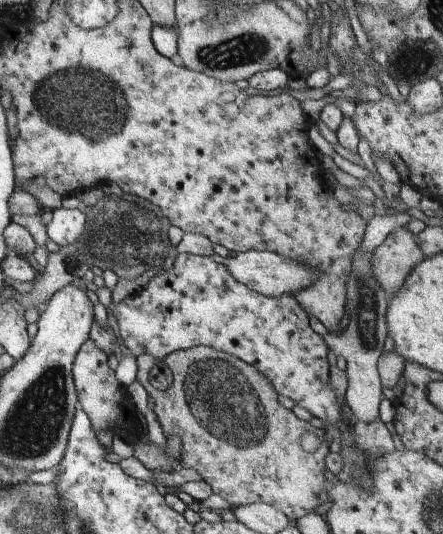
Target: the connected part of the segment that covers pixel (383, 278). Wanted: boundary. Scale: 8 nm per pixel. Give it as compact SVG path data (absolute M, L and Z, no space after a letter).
M400 227L371 253L373 274L389 298L401 290L413 268L425 257L414 236Z

